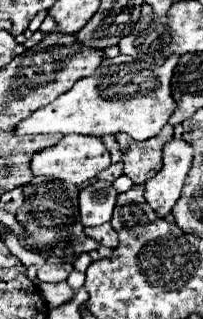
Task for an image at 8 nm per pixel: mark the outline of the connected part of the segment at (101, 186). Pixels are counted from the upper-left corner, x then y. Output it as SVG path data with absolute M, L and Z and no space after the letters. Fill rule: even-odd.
M95 181L89 187L81 189L79 193L81 223L85 227L107 223L111 219L117 195L119 195L117 189L109 181Z

